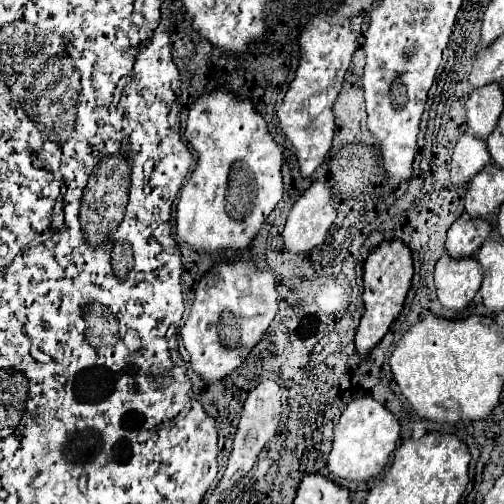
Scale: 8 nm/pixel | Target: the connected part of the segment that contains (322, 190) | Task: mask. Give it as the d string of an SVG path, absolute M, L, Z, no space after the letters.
M314 182L294 202L282 230L288 252L304 254L320 244L320 232L328 232L336 220L334 194L324 182Z

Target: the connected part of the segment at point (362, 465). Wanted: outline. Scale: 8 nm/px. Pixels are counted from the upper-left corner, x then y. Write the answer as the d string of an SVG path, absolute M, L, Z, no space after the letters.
M372 396L354 398L342 412L338 424L334 426L334 442L328 456L328 470L334 478L368 480L378 476L386 466L390 452L396 448L400 438L400 424L392 412L388 412Z

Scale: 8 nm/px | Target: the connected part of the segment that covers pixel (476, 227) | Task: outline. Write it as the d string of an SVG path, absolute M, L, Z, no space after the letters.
M462 214L452 222L446 236L446 250L452 258L472 256L490 234L490 224L484 218L470 218Z

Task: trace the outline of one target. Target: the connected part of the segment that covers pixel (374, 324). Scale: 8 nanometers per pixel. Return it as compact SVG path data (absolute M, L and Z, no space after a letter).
M390 240L378 244L368 258L364 260L364 314L360 318L360 326L356 330L356 348L360 354L368 354L388 332L390 324L402 310L404 298L410 290L412 282L412 256L410 248L402 240Z

